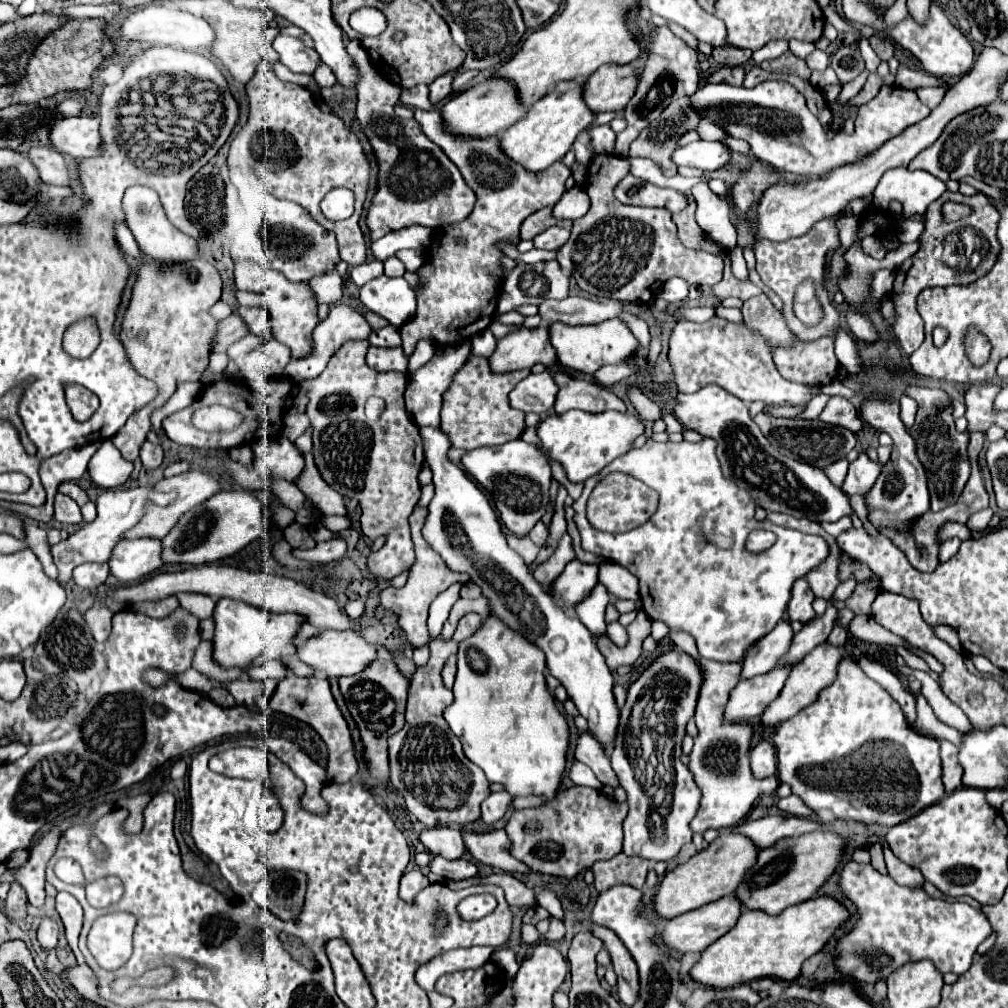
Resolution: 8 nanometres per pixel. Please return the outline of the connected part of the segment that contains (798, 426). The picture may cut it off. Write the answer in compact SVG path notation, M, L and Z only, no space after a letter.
M762 411L754 417L754 421L762 429L766 439L772 441L772 445L778 451L782 451L782 455L802 463L810 463L812 467L820 467L820 469L846 457L846 453L852 451L856 445L856 437L852 431L822 423L820 419L786 419L786 417L772 417Z

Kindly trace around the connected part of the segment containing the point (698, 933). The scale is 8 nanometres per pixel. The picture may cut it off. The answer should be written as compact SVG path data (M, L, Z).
M734 893L730 897L722 897L710 905L702 905L694 911L688 911L684 915L678 915L674 919L668 921L662 937L664 943L670 949L676 949L680 953L690 953L690 951L704 951L710 943L714 943L716 939L720 939L724 933L728 933L732 927L736 927L736 919L742 913L742 903L738 903L738 899L734 899Z

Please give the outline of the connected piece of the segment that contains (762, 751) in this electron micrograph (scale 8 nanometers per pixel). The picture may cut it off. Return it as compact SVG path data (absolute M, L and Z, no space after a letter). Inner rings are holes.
M760 741L750 755L750 767L752 773L758 779L776 775L776 747L772 741Z

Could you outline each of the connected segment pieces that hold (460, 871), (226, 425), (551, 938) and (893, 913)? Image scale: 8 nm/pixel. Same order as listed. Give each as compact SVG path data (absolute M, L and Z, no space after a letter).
M434 857L434 861L430 863L430 871L450 881L450 879L470 879L478 873L478 867L468 859L450 861L444 857Z
M210 405L198 409L194 413L194 425L206 431L228 431L236 427L236 411L222 405Z
M552 917L552 923L550 923L548 933L542 935L542 939L548 941L548 943L554 943L554 941L560 941L560 939L564 937L564 933L566 933L564 923L562 923L560 919L554 919L554 917Z
M854 861L846 863L840 873L840 887L844 889L848 899L858 907L862 917L854 925L854 929L844 939L838 941L842 955L836 959L836 963L842 973L852 975L862 983L876 983L880 979L886 979L894 971L894 967L900 967L908 961L922 961L922 959L934 961L940 973L952 971L956 975L962 975L968 971L976 947L992 933L986 915L972 909L968 903L946 903L942 899L928 897L924 889L900 887L890 875L880 875L876 869L872 869L872 865L860 865Z

